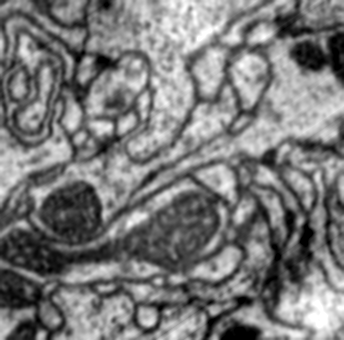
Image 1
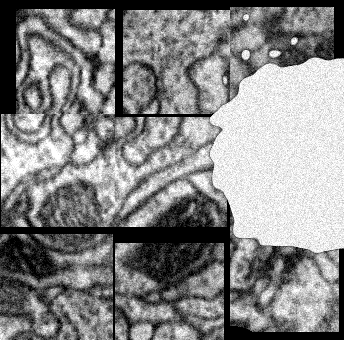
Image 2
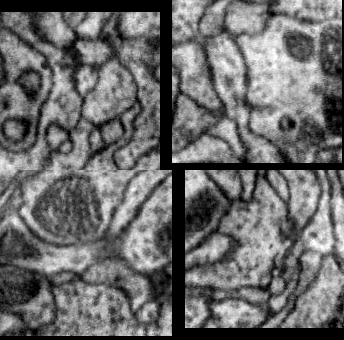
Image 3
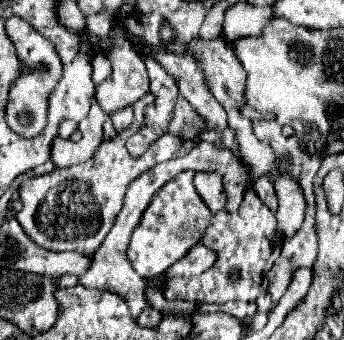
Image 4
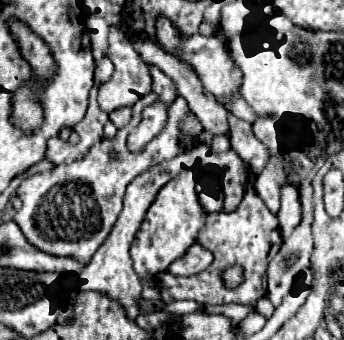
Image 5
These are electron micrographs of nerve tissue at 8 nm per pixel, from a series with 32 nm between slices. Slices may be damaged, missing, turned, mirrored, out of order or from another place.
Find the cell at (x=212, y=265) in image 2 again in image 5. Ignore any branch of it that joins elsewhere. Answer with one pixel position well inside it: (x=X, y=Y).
(x=196, y=260)

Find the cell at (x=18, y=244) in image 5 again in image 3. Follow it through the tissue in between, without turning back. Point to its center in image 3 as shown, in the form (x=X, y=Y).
(x=10, y=243)

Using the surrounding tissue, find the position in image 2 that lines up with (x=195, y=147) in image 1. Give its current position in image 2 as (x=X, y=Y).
(x=192, y=150)

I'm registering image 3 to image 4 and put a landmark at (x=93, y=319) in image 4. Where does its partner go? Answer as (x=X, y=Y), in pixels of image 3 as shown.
(x=92, y=315)

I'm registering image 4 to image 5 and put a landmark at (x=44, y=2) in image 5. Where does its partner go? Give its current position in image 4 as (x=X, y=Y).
(x=44, y=2)

